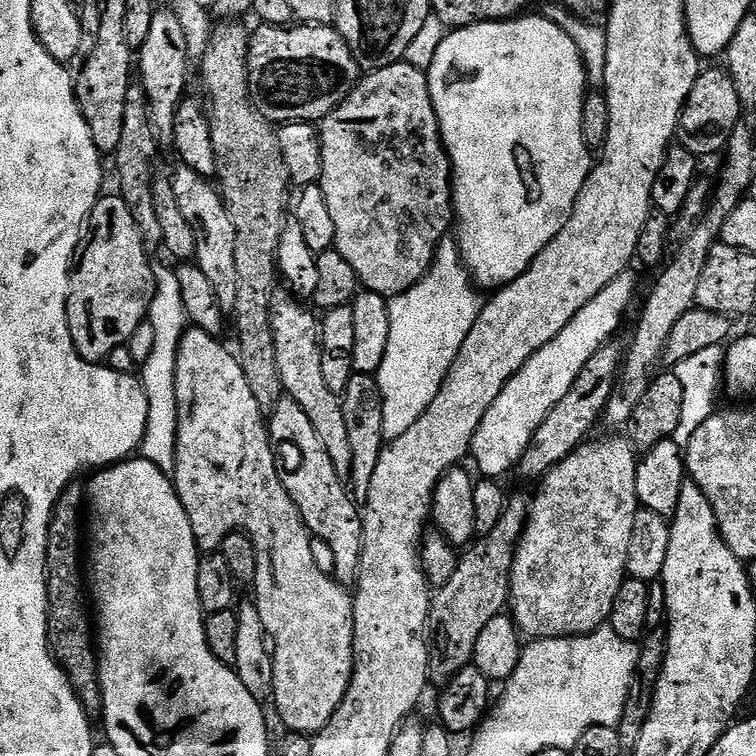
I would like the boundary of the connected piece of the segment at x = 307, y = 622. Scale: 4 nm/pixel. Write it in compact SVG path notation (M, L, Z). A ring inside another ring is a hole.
M192 326L187 329L178 346L178 362L176 363L176 397L178 398L178 442L176 443L176 470L174 473L174 483L176 493L190 518L190 526L196 535L196 547L200 550L219 549L220 543L234 531L247 532L248 537L254 542L258 550L258 574L254 581L256 596L254 603L256 609L262 614L262 626L268 631L270 637L270 647L272 650L272 661L274 662L274 686L270 697L271 703L276 703L276 712L280 715L283 726L290 732L303 732L305 734L315 734L321 732L324 727L334 718L346 690L350 686L352 677L352 664L354 658L354 614L352 613L353 593L339 580L333 578L327 571L320 569L320 564L316 561L316 552L312 549L314 545L313 537L310 535L307 526L304 524L302 514L298 514L298 506L286 494L286 486L282 486L280 481L280 469L278 467L278 456L272 446L272 441L268 439L268 429L266 427L265 413L261 412L258 402L254 402L254 393L246 383L246 374L242 374L242 366L235 355L232 356L220 345L221 341L217 337L211 336L201 328Z

